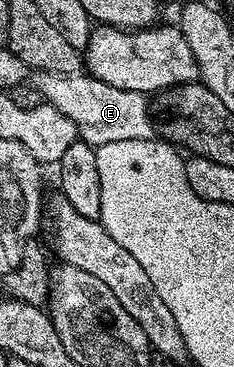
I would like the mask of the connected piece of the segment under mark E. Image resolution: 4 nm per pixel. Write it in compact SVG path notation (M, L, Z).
M38 71L32 72L29 77L29 83L40 92L43 96L44 102L53 107L57 107L57 111L61 111L61 115L65 115L69 119L73 119L78 136L86 141L88 145L101 147L105 143L121 143L121 139L152 139L156 136L157 125L151 122L151 109L147 106L148 98L137 91L121 91L121 87L109 87L109 83L101 83L101 79L92 77L86 72L80 71L78 73L40 73Z

